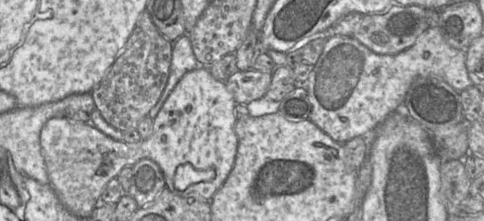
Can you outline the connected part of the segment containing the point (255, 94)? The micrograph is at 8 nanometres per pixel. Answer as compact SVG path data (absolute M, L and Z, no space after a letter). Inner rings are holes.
M237 71L228 78L226 87L236 103L247 105L266 96L271 80L272 72Z

